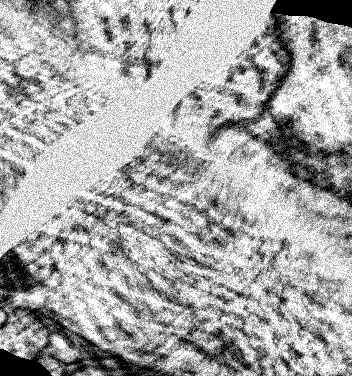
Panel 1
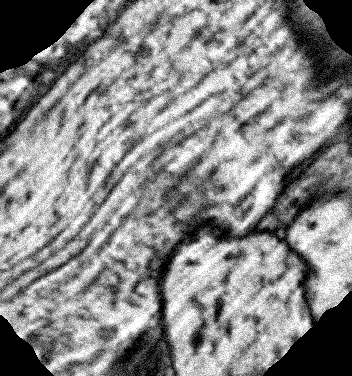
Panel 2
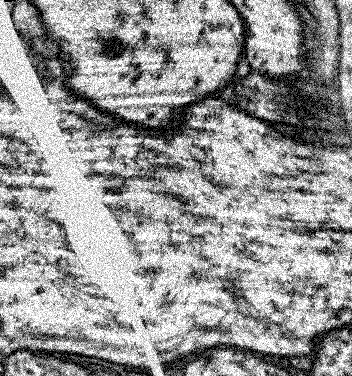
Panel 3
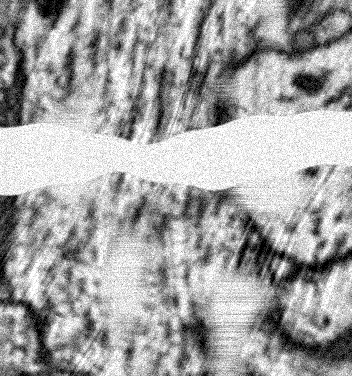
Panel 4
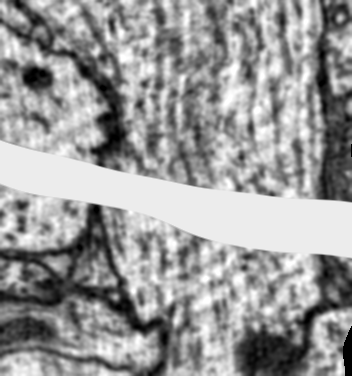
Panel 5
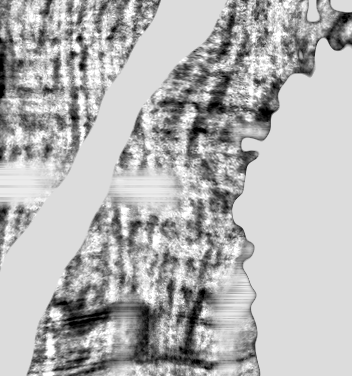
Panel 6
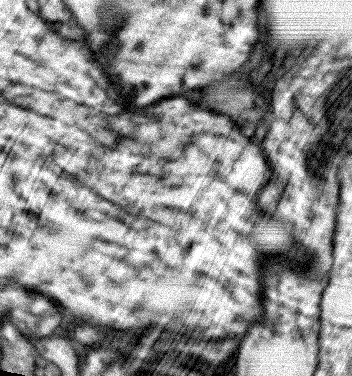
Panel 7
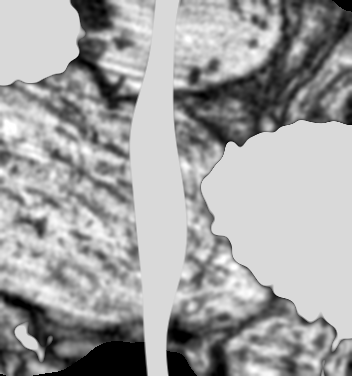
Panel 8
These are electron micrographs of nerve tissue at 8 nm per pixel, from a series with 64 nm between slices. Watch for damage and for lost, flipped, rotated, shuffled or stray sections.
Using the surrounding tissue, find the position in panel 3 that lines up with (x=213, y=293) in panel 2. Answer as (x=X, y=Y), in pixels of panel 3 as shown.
(x=157, y=72)

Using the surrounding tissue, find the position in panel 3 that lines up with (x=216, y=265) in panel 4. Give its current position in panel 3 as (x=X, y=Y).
(x=240, y=137)

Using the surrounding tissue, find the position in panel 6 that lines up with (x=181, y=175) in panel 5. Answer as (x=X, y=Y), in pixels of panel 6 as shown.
(x=193, y=191)

